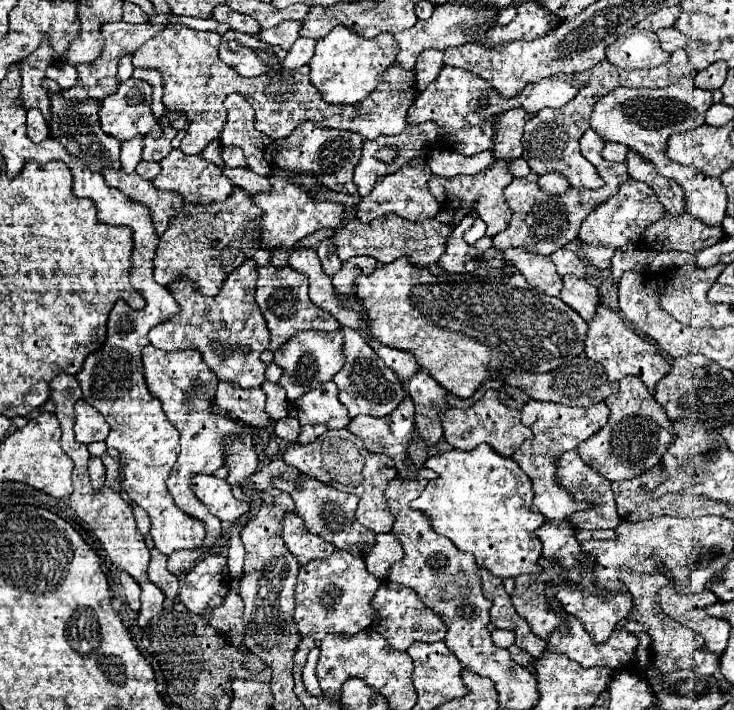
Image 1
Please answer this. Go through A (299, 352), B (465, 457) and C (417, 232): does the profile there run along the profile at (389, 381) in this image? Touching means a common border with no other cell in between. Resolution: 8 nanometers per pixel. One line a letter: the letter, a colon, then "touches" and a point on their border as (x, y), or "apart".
A: touches (342, 352)
B: apart
C: apart

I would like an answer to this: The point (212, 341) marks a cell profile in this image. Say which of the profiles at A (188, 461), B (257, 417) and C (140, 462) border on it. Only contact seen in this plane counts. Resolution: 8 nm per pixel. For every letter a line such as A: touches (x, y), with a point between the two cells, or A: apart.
A: touches (189, 349)
B: touches (239, 386)
C: touches (167, 318)

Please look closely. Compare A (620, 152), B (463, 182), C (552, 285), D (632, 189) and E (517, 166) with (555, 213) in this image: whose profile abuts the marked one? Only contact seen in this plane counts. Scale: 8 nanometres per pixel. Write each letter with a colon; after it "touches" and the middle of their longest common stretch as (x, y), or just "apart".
A: touches (608, 159)
B: touches (508, 208)
C: touches (527, 250)
D: touches (598, 205)
E: touches (523, 176)

